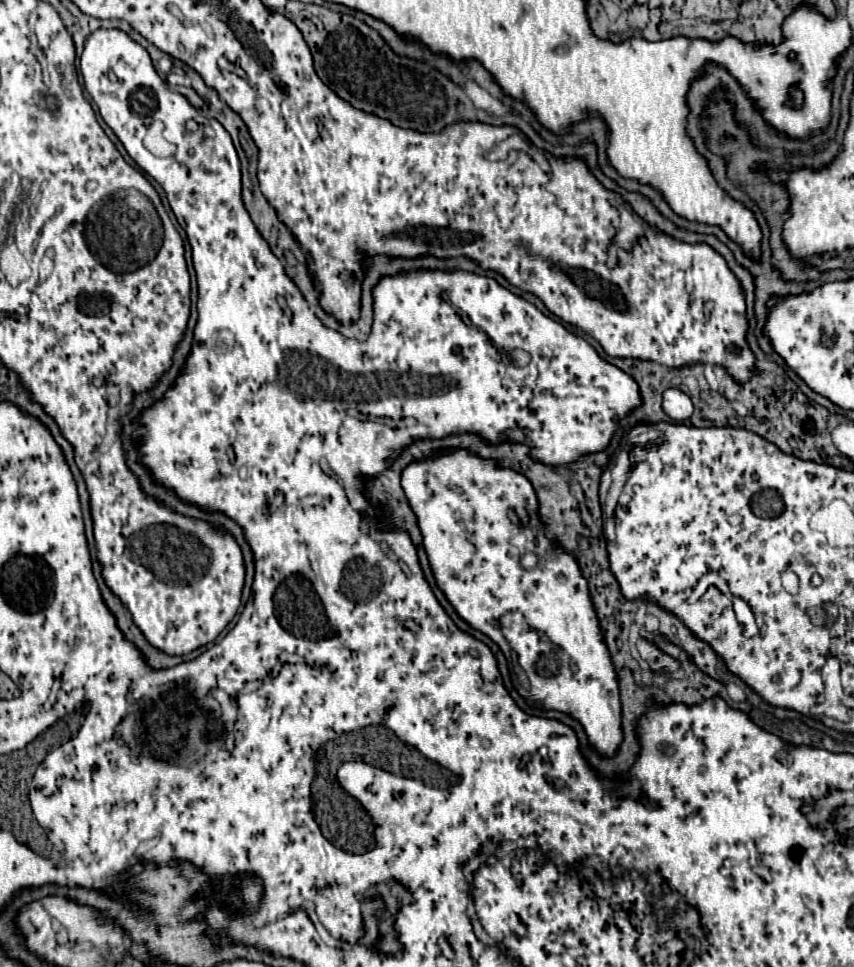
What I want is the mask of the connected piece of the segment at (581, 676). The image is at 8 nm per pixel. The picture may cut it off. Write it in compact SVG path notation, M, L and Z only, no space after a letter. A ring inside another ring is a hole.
M450 450L450 454L442 452L440 458L430 458L426 462L414 462L410 466L404 468L402 472L402 482L404 482L404 492L410 500L410 506L414 510L414 514L418 516L418 526L420 526L420 532L424 536L424 548L426 548L426 554L428 554L428 560L430 560L430 566L434 570L434 576L436 576L436 582L438 586L444 590L446 598L452 602L452 606L456 608L456 612L476 630L484 632L486 636L490 636L500 648L502 652L508 656L510 660L510 666L512 666L512 674L516 678L516 690L530 702L530 704L538 704L542 708L548 708L548 710L560 710L560 712L570 712L574 714L582 726L586 728L588 736L594 738L594 746L600 754L604 756L612 756L616 752L616 748L620 746L622 742L622 730L620 730L620 720L622 720L622 714L620 714L620 700L618 700L618 680L616 680L616 674L614 674L614 666L612 666L612 660L610 660L610 654L608 654L608 648L602 640L602 632L600 632L600 626L598 626L598 618L596 618L596 612L594 612L594 606L592 606L592 600L588 596L588 582L582 578L580 570L578 570L578 564L574 562L574 558L570 554L566 554L560 546L556 546L554 542L548 540L548 536L544 534L542 526L540 526L540 520L538 520L538 498L536 498L536 492L532 488L532 484L522 476L522 474L516 474L514 470L510 468L502 468L498 466L496 460L484 460L480 456L474 456L466 450ZM524 550L530 550L536 554L538 562L534 568L526 570L520 560L522 560L522 554Z

